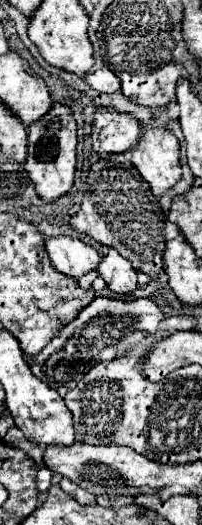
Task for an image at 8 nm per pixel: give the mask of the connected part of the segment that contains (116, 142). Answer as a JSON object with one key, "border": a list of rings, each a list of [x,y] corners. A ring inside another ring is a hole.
{"border":[[[98,107],[92,123],[92,149],[96,153],[126,153],[136,147],[142,127],[130,115]]]}

